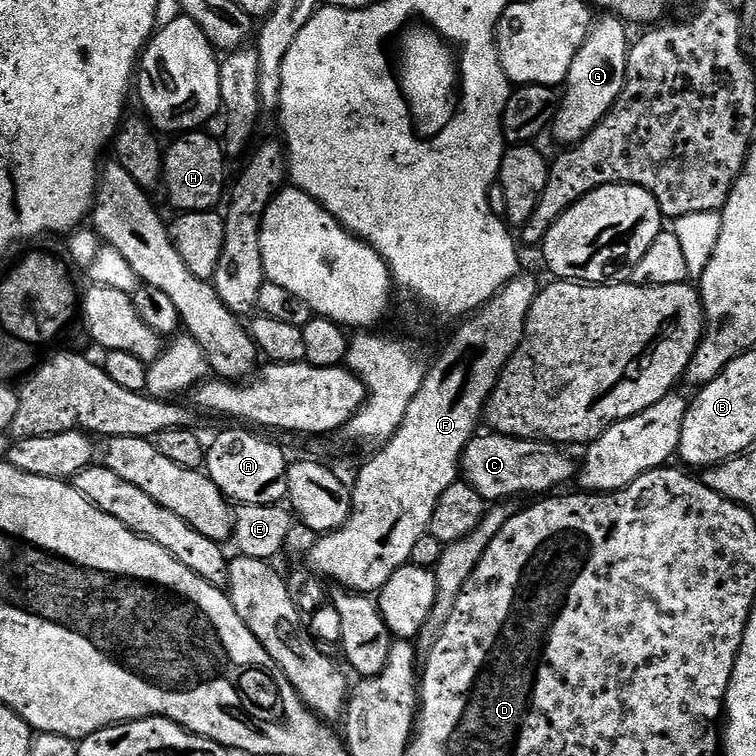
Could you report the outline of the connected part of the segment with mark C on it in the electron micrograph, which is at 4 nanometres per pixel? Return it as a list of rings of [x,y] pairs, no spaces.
[[[487,435],[473,436],[460,459],[463,479],[486,502],[508,502],[504,500],[512,500],[515,496],[540,498],[555,493],[552,492],[555,488],[577,475],[577,461],[572,461],[563,447],[542,440]]]

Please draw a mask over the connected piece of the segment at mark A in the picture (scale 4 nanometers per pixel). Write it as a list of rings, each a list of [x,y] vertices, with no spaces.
[[[240,426],[228,427],[232,428],[218,433],[216,441],[209,443],[206,448],[206,471],[214,486],[222,490],[228,501],[237,505],[279,505],[288,494],[289,457],[284,457],[283,450],[274,441],[264,437],[267,435]]]

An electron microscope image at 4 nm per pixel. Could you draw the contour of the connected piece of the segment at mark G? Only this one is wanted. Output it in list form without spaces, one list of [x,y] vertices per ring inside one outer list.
[[[604,14],[593,23],[588,30],[588,40],[578,50],[574,62],[570,66],[570,74],[564,79],[562,85],[562,95],[558,100],[556,118],[550,125],[551,135],[556,135],[556,140],[560,146],[571,146],[580,144],[606,118],[606,114],[618,102],[618,98],[624,89],[626,74],[628,73],[628,49],[630,39],[628,40],[629,25],[621,20],[615,14]]]

